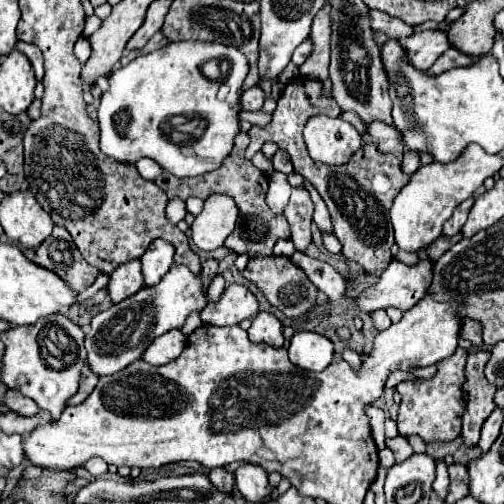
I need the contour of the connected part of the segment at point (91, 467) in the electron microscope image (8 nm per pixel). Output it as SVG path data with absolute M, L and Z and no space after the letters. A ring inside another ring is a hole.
M91 457L91 459L87 461L85 469L87 469L91 475L99 477L99 475L105 475L105 473L107 473L107 463L105 463L101 457Z

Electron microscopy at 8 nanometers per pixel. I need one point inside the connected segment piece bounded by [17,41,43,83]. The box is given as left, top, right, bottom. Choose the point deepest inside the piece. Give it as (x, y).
(31, 51)

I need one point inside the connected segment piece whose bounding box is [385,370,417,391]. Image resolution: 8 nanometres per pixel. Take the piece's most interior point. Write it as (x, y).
(394, 379)

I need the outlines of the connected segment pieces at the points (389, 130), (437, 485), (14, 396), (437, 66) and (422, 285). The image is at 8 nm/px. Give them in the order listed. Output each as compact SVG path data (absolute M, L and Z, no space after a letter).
M371 121L367 125L369 131L369 141L381 149L381 153L401 153L403 151L403 143L401 143L401 135L393 129L393 125L387 125L383 121Z
M437 461L437 479L433 481L433 491L437 493L441 503L445 501L445 497L449 493L449 475L447 475L447 467L443 461Z
M7 389L3 403L5 403L5 407L9 407L13 413L19 413L19 415L29 415L31 417L33 413L39 411L37 405L33 405L33 401L29 401L21 393L17 393L17 389Z
M449 47L449 49L431 65L431 69L427 71L427 75L439 75L439 73L445 73L445 71L449 71L449 69L453 69L453 67L467 67L467 65L471 65L471 61L473 61L473 57L463 55L463 53L459 53L457 49Z
M419 259L415 265L391 261L389 267L379 275L377 283L373 283L371 287L367 287L365 291L361 291L355 297L357 309L365 311L365 313L371 313L371 311L377 311L377 309L387 309L387 307L397 307L401 311L411 309L423 295L427 295L429 281L431 281L431 269L433 269L433 263L425 261L425 259Z

